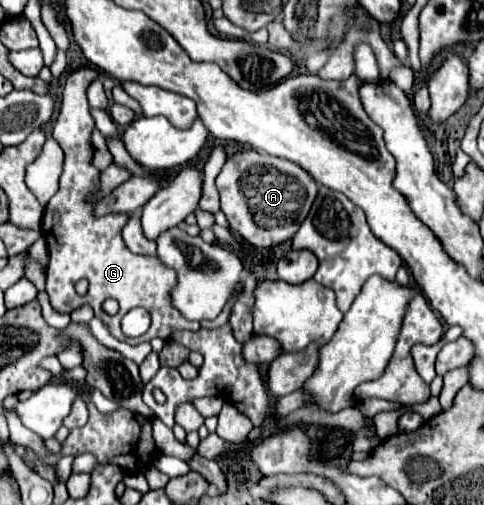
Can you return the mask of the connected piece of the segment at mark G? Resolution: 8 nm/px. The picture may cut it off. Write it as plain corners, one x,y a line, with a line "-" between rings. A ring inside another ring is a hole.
82,67
66,79
62,109
52,131
52,137
58,141
58,145
64,151
66,163
64,163
64,173
60,177
60,189
46,205
44,219
42,219
42,235
48,243
48,257
50,257
46,267
46,293
50,297
52,307
60,313
70,313
72,309
88,303
94,309
94,315
100,317
110,327
112,335
130,345
150,341
152,337
168,339
172,329
196,331
200,323
182,317
182,313
178,313
178,309
172,305
170,291
178,283
174,269
162,265
156,257
138,257
130,253
130,249
126,249
126,243
122,239
122,229
130,219
130,215
128,213
108,213
102,217
94,215
94,207
102,197
98,197
96,201
88,199
90,195
98,195
100,191
100,171
92,165
94,149
90,139
96,125
90,115
86,89
98,77
100,75
96,69
-
78,279
90,281
88,293
84,297
74,291
74,285
-
106,299
116,299
120,303
120,311
116,315
104,313
102,303
-
132,307
144,307
152,317
152,325
148,333
140,337
126,337
120,329
122,317

